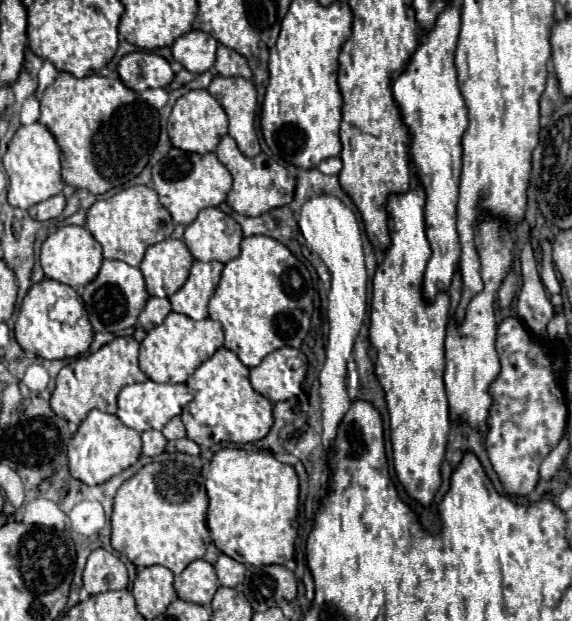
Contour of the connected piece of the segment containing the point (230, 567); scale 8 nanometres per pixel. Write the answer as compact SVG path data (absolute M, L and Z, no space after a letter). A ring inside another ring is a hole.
M220 554L214 568L216 568L216 574L218 574L220 586L236 588L240 582L244 582L244 564L236 562L234 558L230 558L226 554Z

